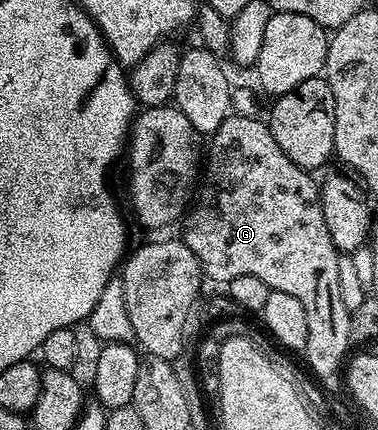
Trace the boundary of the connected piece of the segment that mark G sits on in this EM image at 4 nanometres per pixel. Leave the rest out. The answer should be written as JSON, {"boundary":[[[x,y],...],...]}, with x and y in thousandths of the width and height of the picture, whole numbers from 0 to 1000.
{"boundary":[[[614,263],[582,291],[582,300],[566,307],[553,326],[553,333],[558,330],[556,363],[550,358],[542,363],[540,405],[529,416],[532,430],[537,426],[545,437],[529,449],[526,444],[521,447],[519,467],[524,458],[524,474],[516,477],[513,472],[500,484],[497,498],[487,509],[492,521],[481,528],[476,553],[481,563],[497,570],[497,579],[508,579],[508,588],[519,588],[519,607],[534,619],[534,637],[548,651],[569,649],[571,656],[587,658],[587,663],[603,663],[614,653],[614,644],[688,644],[688,653],[698,653],[698,663],[709,663],[717,677],[765,681],[767,688],[783,691],[783,700],[794,700],[794,709],[804,709],[804,730],[815,735],[815,793],[810,795],[804,833],[820,842],[823,858],[857,888],[873,891],[892,872],[897,879],[899,856],[907,851],[910,837],[931,807],[926,795],[929,723],[910,709],[910,691],[899,691],[899,616],[894,614],[899,586],[894,572],[878,560],[878,542],[868,542],[868,523],[857,523],[844,419],[839,414],[831,419],[833,409],[823,400],[807,398],[794,384],[762,374],[762,356],[751,356],[751,347],[741,347],[741,337],[730,337],[730,319],[720,319],[712,284],[693,279],[690,286],[688,279],[690,274],[683,272],[640,272]]]}

